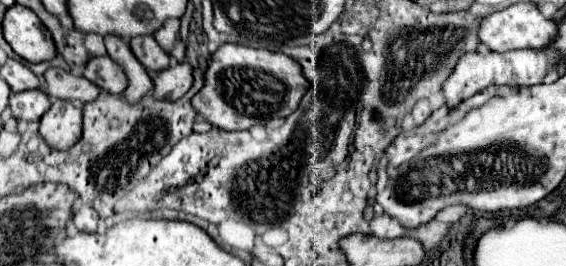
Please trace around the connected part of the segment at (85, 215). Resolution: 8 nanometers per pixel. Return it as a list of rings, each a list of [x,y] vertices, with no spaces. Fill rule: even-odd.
[[[82,204],[76,214],[74,214],[74,224],[78,230],[82,232],[96,232],[96,224],[98,224],[98,212],[88,206],[88,204]]]

